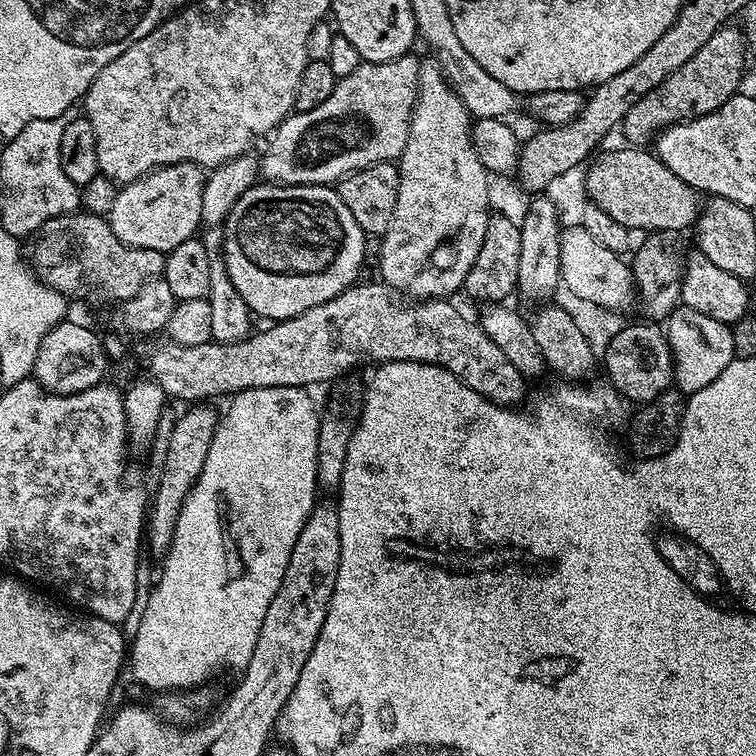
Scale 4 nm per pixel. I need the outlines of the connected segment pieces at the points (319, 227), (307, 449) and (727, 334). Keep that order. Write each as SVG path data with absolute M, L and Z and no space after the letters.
M257 182L252 185L250 190L246 190L246 194L242 194L242 198L238 198L238 202L234 202L234 210L230 210L230 214L226 218L224 223L224 261L226 270L230 274L230 282L234 282L234 290L238 290L238 294L242 294L242 302L246 302L249 312L257 317L265 316L265 321L268 322L289 320L310 310L310 306L322 306L322 302L330 302L330 298L342 294L342 290L346 290L351 284L355 284L361 279L360 267L364 264L364 240L366 241L366 234L358 226L358 222L354 222L354 214L350 214L350 210L346 210L346 202L342 202L339 191L335 187L323 184Z
M266 386L255 388L246 393L248 400L248 424L235 425L234 438L229 444L219 444L214 440L206 462L202 467L201 476L189 490L182 502L177 525L174 526L173 541L169 550L162 557L164 569L159 569L158 579L152 585L152 593L139 623L138 634L130 642L130 668L132 676L146 688L153 688L157 694L177 690L196 690L211 678L215 672L223 668L242 670L250 662L250 654L254 654L254 642L258 642L258 630L262 630L262 618L266 618L266 610L270 610L270 602L274 602L274 594L278 594L278 586L282 586L282 574L286 574L286 562L290 562L290 550L294 550L294 542L298 542L298 534L302 534L302 526L306 526L306 518L310 518L312 509L318 503L318 430L320 429L321 413L316 412L316 404L312 401L308 388L294 386Z
M675 308L666 321L666 335L672 351L674 384L684 394L710 386L710 382L714 382L714 378L718 378L737 355L733 329L707 314L698 314L693 308Z

